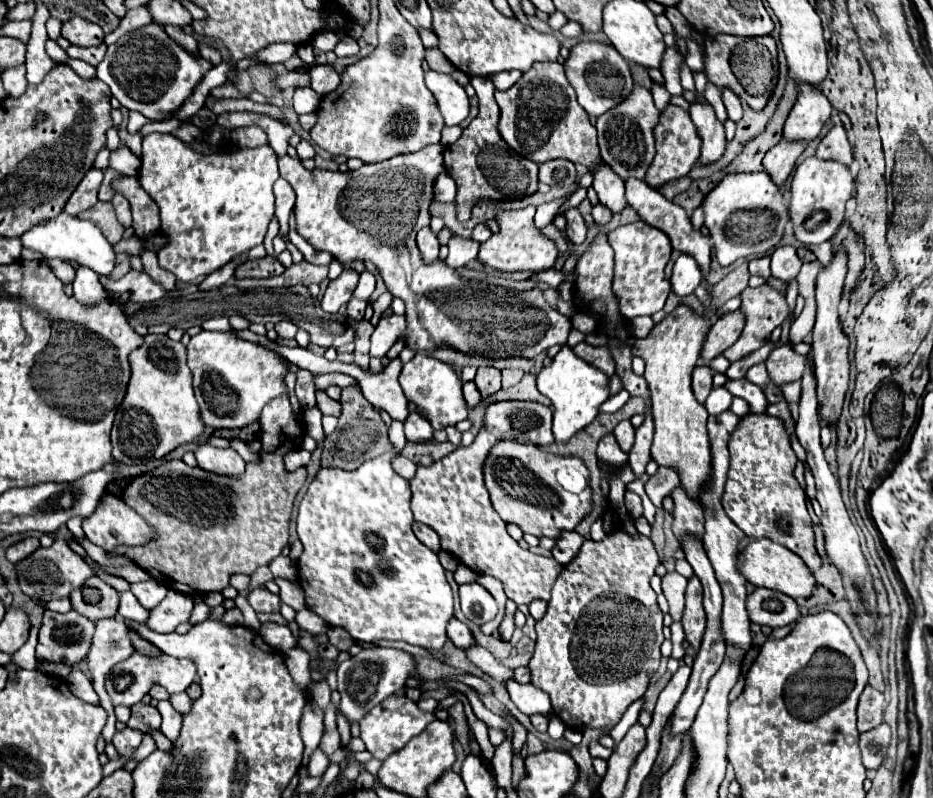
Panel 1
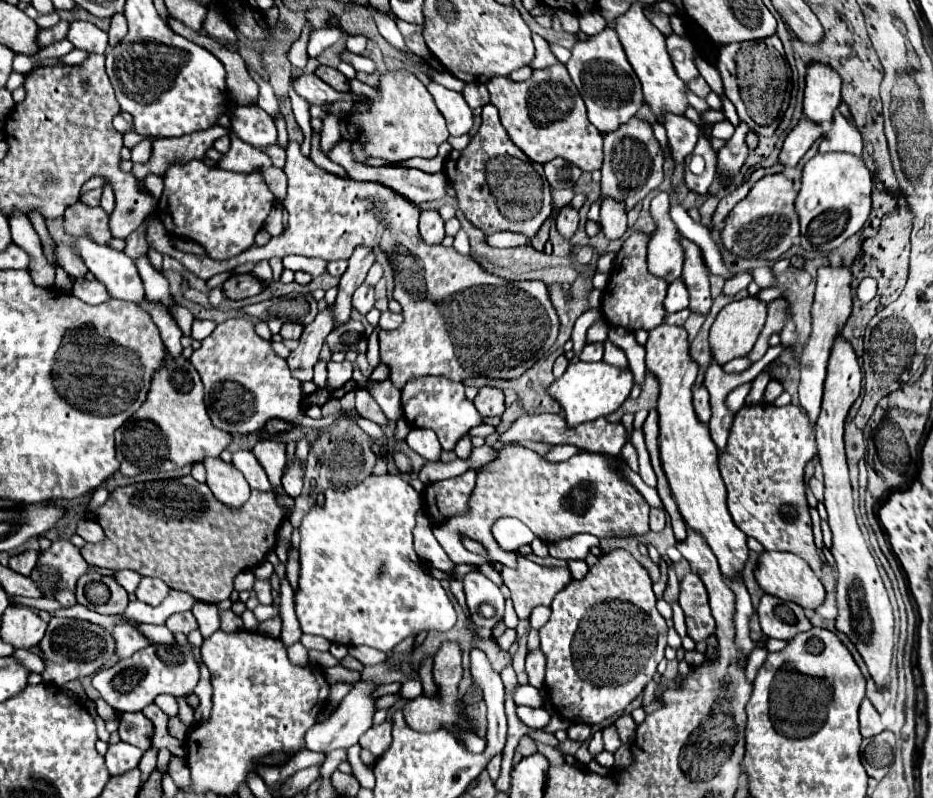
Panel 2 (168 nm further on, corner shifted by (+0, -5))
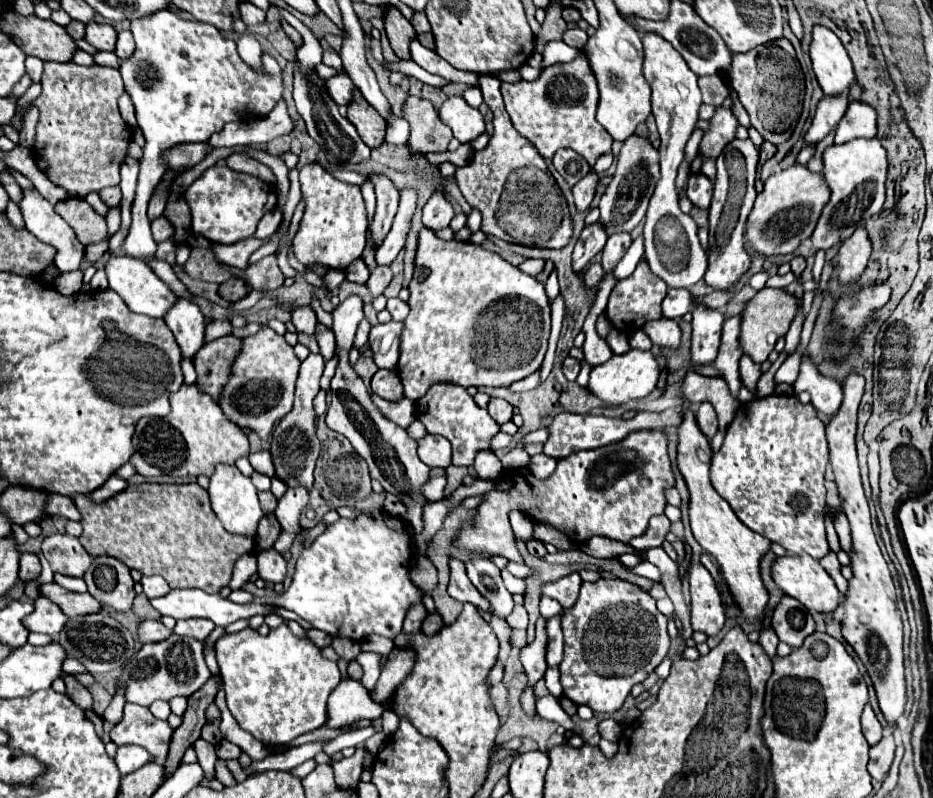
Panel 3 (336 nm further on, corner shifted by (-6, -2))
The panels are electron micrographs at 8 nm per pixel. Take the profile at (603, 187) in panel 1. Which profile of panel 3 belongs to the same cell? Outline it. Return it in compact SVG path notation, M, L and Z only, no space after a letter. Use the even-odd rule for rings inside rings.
M611 234L605 248L603 248L603 270L611 272L615 268L615 264L621 260L621 256L625 254L625 250L631 244L631 236L629 234Z

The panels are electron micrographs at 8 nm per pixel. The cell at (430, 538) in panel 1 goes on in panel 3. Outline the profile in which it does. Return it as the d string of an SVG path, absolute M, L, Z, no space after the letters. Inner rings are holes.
M449 556L449 570L451 570L451 582L449 582L449 596L453 596L459 602L473 602L477 608L489 612L489 602L479 594L479 590L473 590L473 584L469 582L465 574L465 564L453 556Z

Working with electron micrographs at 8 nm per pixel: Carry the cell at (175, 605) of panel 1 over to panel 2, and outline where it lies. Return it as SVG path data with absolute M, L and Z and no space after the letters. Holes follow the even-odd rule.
M177 613L175 617L167 619L167 629L171 633L191 633L193 629L197 629L197 619L193 617L193 613Z

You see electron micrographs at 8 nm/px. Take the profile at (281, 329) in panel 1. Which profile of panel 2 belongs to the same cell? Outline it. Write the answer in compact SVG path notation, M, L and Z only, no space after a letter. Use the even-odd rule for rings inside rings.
M283 323L283 327L281 327L283 339L299 339L301 333L303 333L303 325L299 325L299 323Z

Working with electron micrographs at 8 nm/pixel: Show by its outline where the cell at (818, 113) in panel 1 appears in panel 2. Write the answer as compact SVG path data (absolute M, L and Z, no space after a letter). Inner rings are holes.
M825 63L807 65L805 115L815 123L827 123L841 103L841 77Z

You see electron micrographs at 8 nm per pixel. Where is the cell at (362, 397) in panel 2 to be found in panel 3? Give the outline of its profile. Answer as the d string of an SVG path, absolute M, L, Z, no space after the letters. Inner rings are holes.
M373 394L373 402L381 410L381 414L385 414L385 418L389 418L391 422L397 422L401 428L407 428L415 420L415 404L409 402L409 398L389 402Z

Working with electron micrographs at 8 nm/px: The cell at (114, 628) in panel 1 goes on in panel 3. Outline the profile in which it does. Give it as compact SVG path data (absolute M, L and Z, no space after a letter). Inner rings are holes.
M143 620L137 626L137 636L141 644L149 644L149 642L161 642L165 638L171 636L171 630L167 630L159 620Z

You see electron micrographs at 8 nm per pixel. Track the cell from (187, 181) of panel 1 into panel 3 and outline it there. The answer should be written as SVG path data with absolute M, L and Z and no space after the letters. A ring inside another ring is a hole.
M227 166L207 168L183 194L191 208L191 230L217 244L235 244L255 234L263 212L277 206L275 188L259 182L253 176L233 172Z

